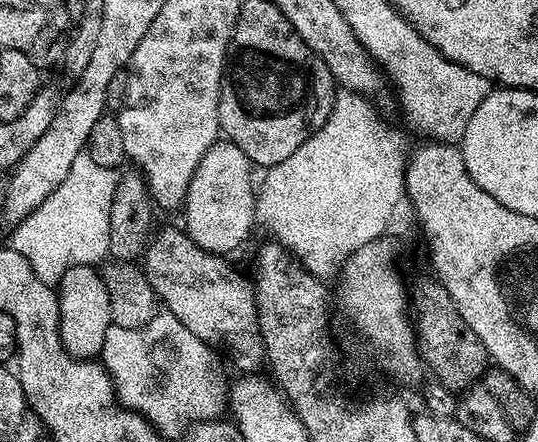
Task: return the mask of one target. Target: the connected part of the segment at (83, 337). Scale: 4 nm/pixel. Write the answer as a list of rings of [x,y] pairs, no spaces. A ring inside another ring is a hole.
[[[72,265],[63,275],[63,279],[56,286],[59,299],[59,335],[63,347],[72,357],[78,359],[93,359],[101,352],[106,338],[107,329],[111,324],[111,299],[107,295],[104,276],[92,265]]]

